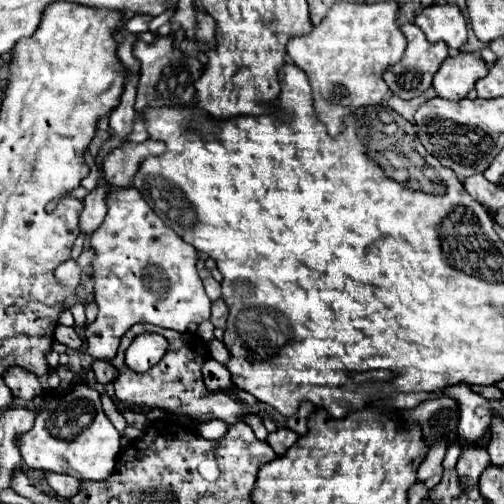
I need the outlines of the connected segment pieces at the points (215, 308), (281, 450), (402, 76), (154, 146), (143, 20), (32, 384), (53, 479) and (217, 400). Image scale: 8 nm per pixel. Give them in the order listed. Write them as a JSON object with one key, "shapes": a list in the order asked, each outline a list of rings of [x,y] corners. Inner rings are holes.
{"shapes":[[[[219,298],[211,304],[211,322],[217,328],[225,328],[225,320],[227,320],[227,304],[223,302],[223,298]]],[[[279,428],[273,434],[267,436],[267,444],[277,452],[277,456],[283,456],[287,452],[287,448],[291,448],[297,442],[297,434],[289,428]]],[[[403,24],[401,26],[403,34],[407,36],[407,50],[403,54],[403,58],[389,66],[385,72],[383,72],[383,80],[387,82],[389,90],[403,98],[403,100],[411,100],[419,94],[423,94],[429,86],[431,86],[431,80],[435,76],[435,72],[439,70],[439,66],[443,64],[443,60],[449,56],[449,48],[445,42],[435,42],[435,44],[429,44],[429,40],[425,38],[425,34],[415,26],[415,24]]],[[[145,140],[141,144],[125,142],[107,152],[103,160],[103,180],[115,188],[131,186],[141,160],[145,160],[147,156],[163,154],[165,150],[166,145],[157,140]]],[[[135,14],[135,16],[125,24],[125,28],[127,28],[129,32],[133,32],[133,34],[147,32],[151,20],[153,20],[153,16],[149,16],[149,14]]],[[[21,366],[7,368],[5,374],[3,374],[3,380],[11,388],[13,396],[17,396],[23,402],[33,400],[37,394],[43,392],[43,388],[39,384],[39,378],[31,372],[25,372]]],[[[47,472],[47,474],[45,474],[45,480],[47,480],[47,484],[51,486],[51,490],[53,490],[57,496],[61,496],[61,498],[69,498],[69,496],[73,496],[73,494],[79,492],[79,482],[73,480],[71,476]]],[[[137,324],[133,326],[137,332],[159,332],[169,340],[169,348],[165,356],[161,358],[159,364],[149,368],[147,372],[133,372],[125,364],[125,354],[123,348],[119,354],[109,360],[113,366],[119,368],[119,378],[115,380],[115,400],[119,400],[123,406],[151,406],[151,408],[163,408],[171,414],[177,416],[189,416],[199,422],[207,420],[223,420],[227,424],[235,424],[243,420],[245,408],[239,400],[233,398],[231,392],[211,392],[203,384],[203,374],[201,374],[201,364],[207,360],[209,352],[205,348],[205,342],[191,332],[173,332],[173,330],[163,330],[155,328],[149,324]]]]}

